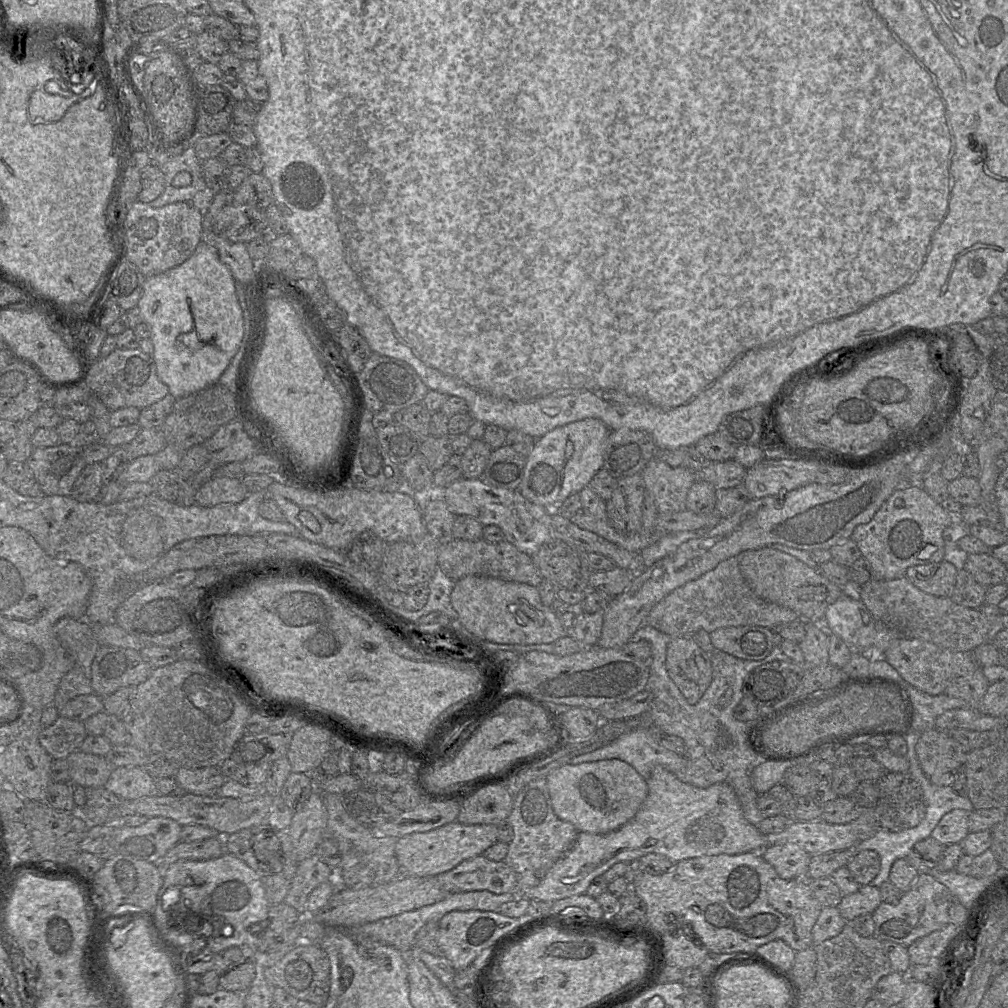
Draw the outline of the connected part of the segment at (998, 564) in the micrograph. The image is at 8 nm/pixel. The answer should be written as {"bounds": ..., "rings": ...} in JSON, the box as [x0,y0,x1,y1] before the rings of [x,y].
{"bounds":[964,552,1007,588],"rings":[[[990,552],[969,554],[964,569],[985,588],[1004,582],[1007,566]]]}

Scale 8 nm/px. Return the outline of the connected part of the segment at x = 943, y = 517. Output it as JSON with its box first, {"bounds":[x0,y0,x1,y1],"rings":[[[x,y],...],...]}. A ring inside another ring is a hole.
{"bounds":[851,484,953,580],"rings":[[[921,484],[899,486],[868,523],[854,529],[851,539],[869,564],[871,580],[893,580],[903,577],[911,566],[942,561],[943,531],[953,520]]]}

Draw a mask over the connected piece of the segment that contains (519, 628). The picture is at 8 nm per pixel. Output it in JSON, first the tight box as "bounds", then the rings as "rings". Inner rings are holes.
{"bounds":[451,575,568,644],"rings":[[[469,575],[456,581],[451,593],[451,603],[458,613],[460,624],[478,640],[497,644],[551,644],[568,635],[568,630],[562,625],[559,616],[551,607],[542,603],[537,587],[506,581],[499,578]]]}

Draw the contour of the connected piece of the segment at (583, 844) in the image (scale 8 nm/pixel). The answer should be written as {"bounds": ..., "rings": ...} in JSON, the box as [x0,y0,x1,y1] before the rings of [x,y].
{"bounds":[520,766,768,902],"rings":[[[655,766],[647,785],[647,797],[630,821],[604,834],[579,832],[573,846],[553,864],[541,882],[520,894],[529,900],[545,902],[585,894],[591,881],[614,864],[639,860],[649,853],[661,854],[677,863],[700,856],[760,852],[768,846],[766,835],[745,819],[729,784],[698,788],[681,781],[665,767]]]}

